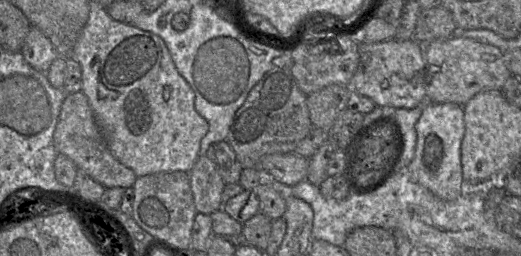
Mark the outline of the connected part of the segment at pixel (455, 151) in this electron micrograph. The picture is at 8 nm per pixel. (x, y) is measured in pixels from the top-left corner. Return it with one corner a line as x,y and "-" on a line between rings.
428,103
415,125
417,143
409,175
413,182
428,189
442,200
461,196
463,181
461,143
465,134
463,107
455,103

